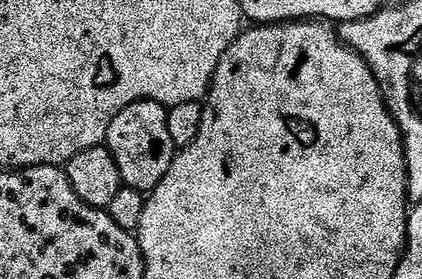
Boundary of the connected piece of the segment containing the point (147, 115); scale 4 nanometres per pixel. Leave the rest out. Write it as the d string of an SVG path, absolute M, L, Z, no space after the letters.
M150 99L127 105L113 117L109 131L105 134L105 143L115 165L119 165L124 186L148 193L155 185L159 185L167 173L175 154L171 135L167 133L167 117L166 107Z

